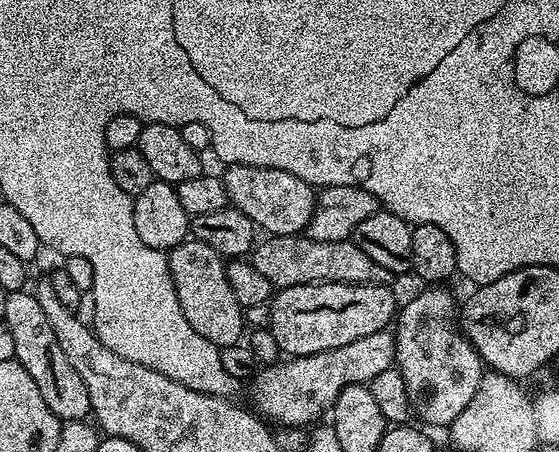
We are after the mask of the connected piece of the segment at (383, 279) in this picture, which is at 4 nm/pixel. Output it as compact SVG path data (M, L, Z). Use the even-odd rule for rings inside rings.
M305 234L270 235L253 248L251 261L277 288L317 282L389 286L395 278L387 268L383 268L383 264L375 264L375 260L371 260L371 256L367 256L367 252L363 252L363 248L359 248L352 240L317 241Z

